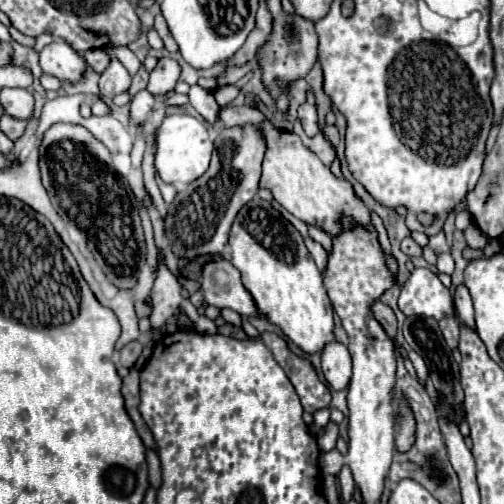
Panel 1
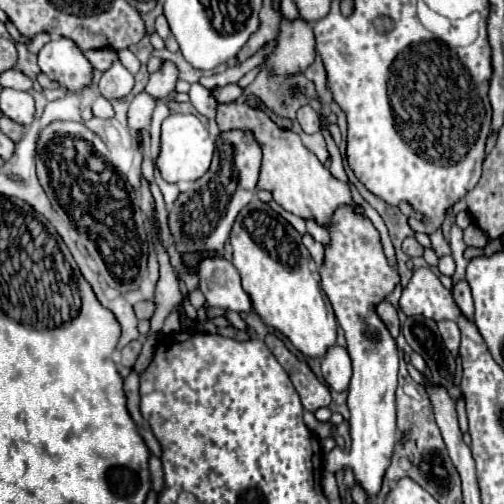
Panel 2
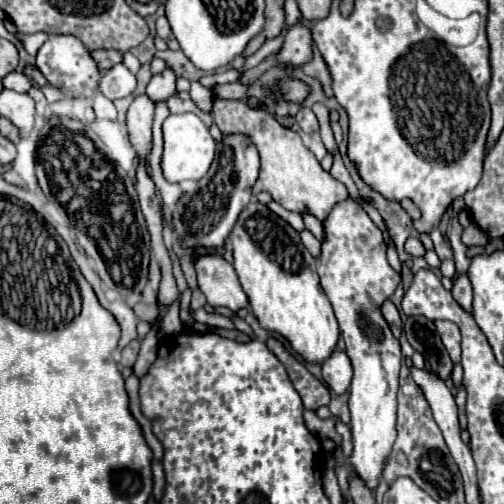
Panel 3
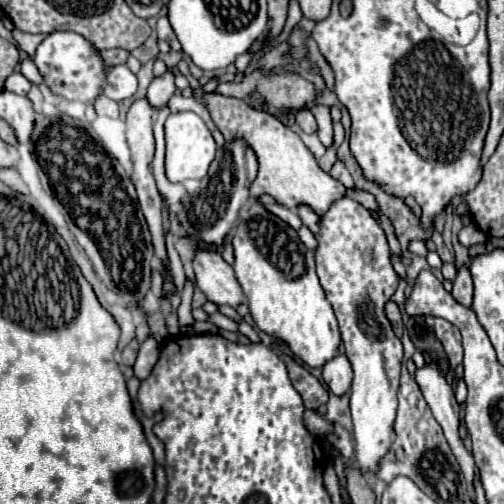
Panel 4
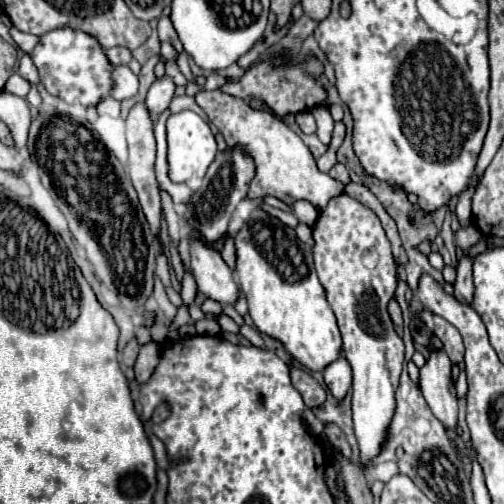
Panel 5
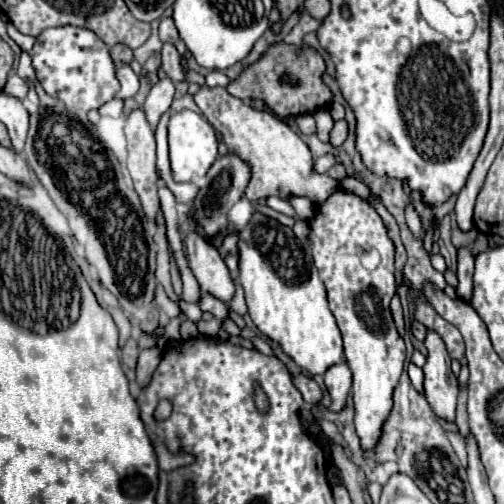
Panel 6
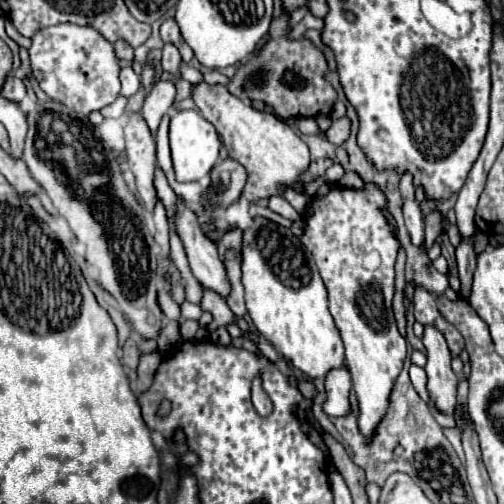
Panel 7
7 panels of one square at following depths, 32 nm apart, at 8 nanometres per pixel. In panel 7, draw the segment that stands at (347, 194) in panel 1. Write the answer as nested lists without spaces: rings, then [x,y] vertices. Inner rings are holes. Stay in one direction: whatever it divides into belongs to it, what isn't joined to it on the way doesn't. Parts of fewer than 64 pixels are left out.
[[[198,82],[192,88],[192,100],[198,106],[200,114],[208,122],[212,122],[222,136],[222,144],[226,146],[228,156],[246,168],[248,180],[242,192],[244,198],[258,202],[262,198],[282,194],[286,186],[292,186],[298,192],[306,192],[308,196],[324,196],[328,192],[330,182],[326,178],[318,178],[310,184],[298,182],[298,176],[310,164],[310,154],[308,146],[292,132],[286,121],[272,112],[263,112],[244,104],[240,98],[232,96],[224,84],[210,86],[206,82]]]

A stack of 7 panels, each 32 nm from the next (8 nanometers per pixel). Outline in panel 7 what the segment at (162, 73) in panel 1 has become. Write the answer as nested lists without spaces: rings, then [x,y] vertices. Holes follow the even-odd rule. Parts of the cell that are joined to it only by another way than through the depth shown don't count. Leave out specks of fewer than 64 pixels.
[[[158,80],[154,84],[152,92],[146,96],[144,106],[142,106],[142,116],[144,116],[152,136],[156,136],[158,124],[160,124],[162,116],[166,114],[166,110],[174,104],[174,98],[176,98],[174,84],[172,82],[164,82],[164,80]]]

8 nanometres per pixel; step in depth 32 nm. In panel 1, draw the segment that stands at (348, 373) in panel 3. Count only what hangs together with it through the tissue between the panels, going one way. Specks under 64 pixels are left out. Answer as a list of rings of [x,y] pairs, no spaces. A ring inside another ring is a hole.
[[[330,342],[322,352],[322,374],[334,390],[344,390],[352,378],[352,362],[348,348],[340,342]]]

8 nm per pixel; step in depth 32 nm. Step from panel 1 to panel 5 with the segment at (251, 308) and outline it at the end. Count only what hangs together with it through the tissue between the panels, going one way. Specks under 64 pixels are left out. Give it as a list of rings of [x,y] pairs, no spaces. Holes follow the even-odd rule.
[[[192,240],[190,242],[190,266],[192,266],[192,274],[198,282],[198,290],[202,294],[206,294],[208,298],[220,302],[220,304],[234,304],[238,298],[238,284],[234,282],[234,272],[226,266],[226,262],[222,260],[220,252],[214,248],[208,248],[202,240]]]

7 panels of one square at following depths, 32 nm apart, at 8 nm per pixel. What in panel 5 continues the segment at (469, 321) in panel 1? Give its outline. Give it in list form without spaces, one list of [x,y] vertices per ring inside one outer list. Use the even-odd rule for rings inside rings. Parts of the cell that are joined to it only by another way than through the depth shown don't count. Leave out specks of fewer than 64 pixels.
[[[468,254],[460,256],[458,260],[458,278],[454,284],[454,298],[470,304],[472,302],[472,294],[474,294],[474,284],[472,284],[472,258]]]

